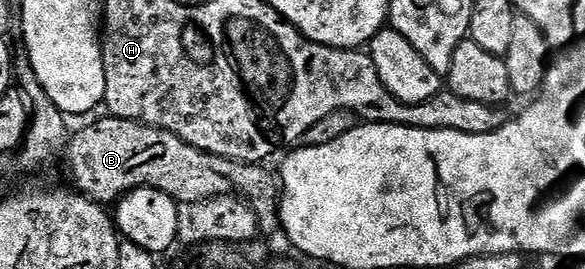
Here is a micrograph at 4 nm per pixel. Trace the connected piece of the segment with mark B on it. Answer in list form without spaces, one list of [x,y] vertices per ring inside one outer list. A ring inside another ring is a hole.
[[[103,115],[100,121],[87,125],[70,134],[69,144],[65,150],[67,165],[71,168],[71,177],[75,180],[74,188],[84,197],[100,203],[118,202],[124,193],[130,193],[133,189],[156,189],[165,191],[180,205],[195,203],[197,201],[211,200],[214,197],[238,195],[245,199],[252,212],[256,214],[260,222],[265,223],[279,212],[279,198],[281,185],[276,174],[271,173],[262,164],[247,164],[245,162],[230,161],[217,155],[198,150],[197,147],[185,143],[184,139],[167,130],[155,129],[153,126],[144,125],[141,121],[126,121],[110,115]]]

